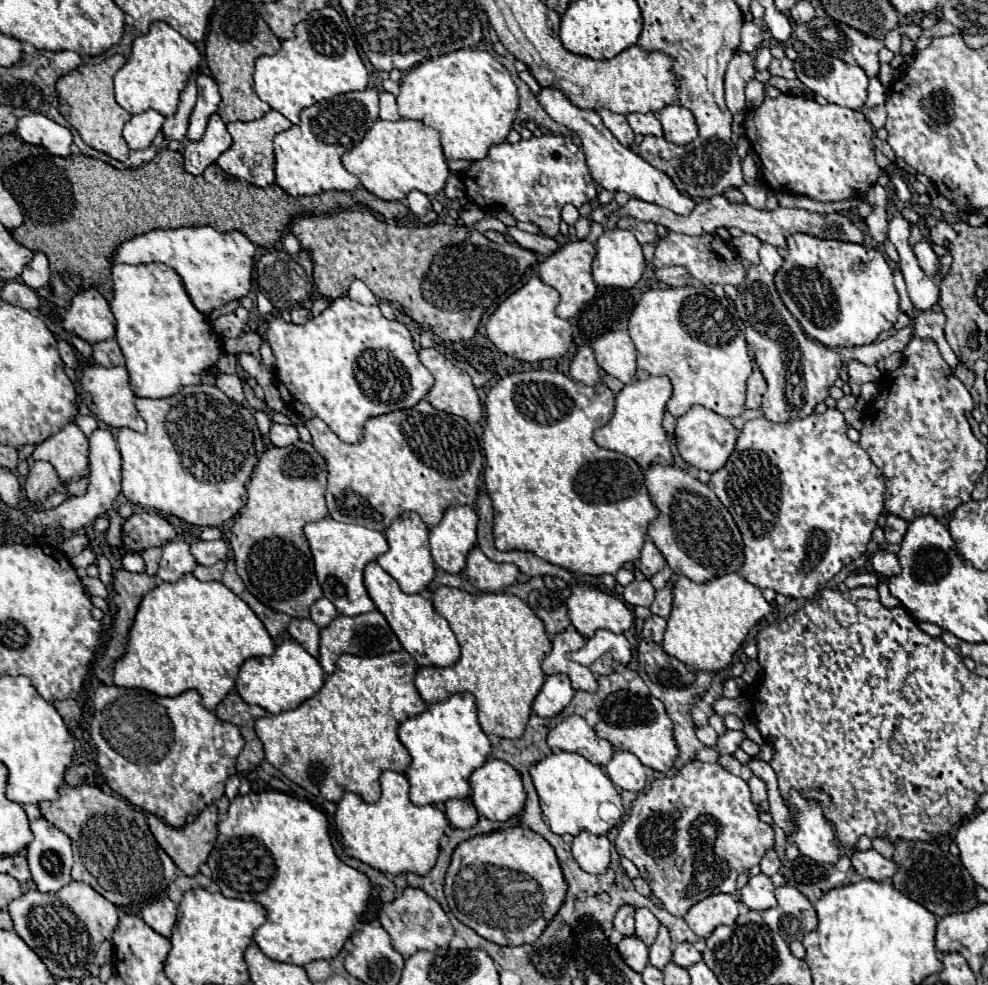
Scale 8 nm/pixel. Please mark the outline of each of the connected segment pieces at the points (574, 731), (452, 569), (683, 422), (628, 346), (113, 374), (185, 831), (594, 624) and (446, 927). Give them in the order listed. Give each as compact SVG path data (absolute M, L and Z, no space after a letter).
M583 716L565 718L549 732L547 742L553 750L577 752L597 766L607 766L615 752L613 744L609 740L599 738L595 734L595 728L589 726Z
M471 506L449 508L443 520L431 528L429 540L435 564L449 574L461 574L469 550L477 544L475 510Z
M695 406L687 414L677 418L675 438L677 438L679 454L685 462L689 462L697 470L717 472L719 468L723 468L723 464L727 462L727 458L735 450L737 430L733 428L733 424L727 418L715 414L713 410L707 410L703 406Z
M625 330L607 332L607 334L599 336L595 340L593 348L595 348L599 366L607 374L619 378L623 384L631 384L635 380L637 350L635 350L631 336Z
M97 364L85 366L81 372L81 396L83 402L89 406L89 410L107 426L115 428L131 428L135 432L145 432L145 420L139 416L135 408L135 394L129 386L129 372L123 366L113 368L101 368Z
M211 804L207 806L195 822L183 826L183 828L173 828L169 824L165 824L163 820L159 820L157 816L149 816L149 828L155 836L155 840L159 842L159 846L173 858L173 862L177 864L179 870L183 870L187 876L195 876L199 874L199 864L207 862L207 856L209 852L213 850L215 846L215 840L217 840L217 806Z
M587 584L571 586L567 614L585 638L591 638L601 628L621 634L633 624L633 614L623 600Z
M407 886L391 904L383 906L383 910L379 914L379 922L389 932L393 948L399 954L403 954L405 958L419 950L433 952L435 948L445 948L445 946L449 946L449 942L453 938L453 926L451 926L447 914L443 912L443 908L439 906L439 902L429 898L423 890L411 888L411 886Z

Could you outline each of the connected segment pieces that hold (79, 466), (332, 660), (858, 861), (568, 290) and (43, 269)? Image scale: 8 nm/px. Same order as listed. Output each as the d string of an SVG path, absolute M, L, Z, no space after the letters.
M67 424L61 432L45 440L33 450L33 460L49 462L63 484L89 476L89 440L77 428Z
M371 610L359 616L337 616L327 628L321 630L321 646L319 646L319 662L327 674L333 674L335 664L341 654L355 654L355 656L379 656L401 650L401 642L397 640L395 632L391 630L389 622L379 610Z
M873 848L863 850L863 852L861 850L853 852L851 862L853 862L853 868L857 870L859 876L873 878L873 880L879 880L879 882L889 882L899 868L899 864L893 858L883 858Z
M575 240L569 242L565 246L561 246L557 252L553 252L551 256L547 256L541 264L539 264L539 278L553 286L559 294L561 294L561 302L557 306L557 316L559 318L573 318L589 300L593 300L597 286L593 282L591 276L591 262L593 262L593 254L595 254L595 246L587 240Z
M35 252L35 258L33 258L31 264L27 264L27 268L23 270L21 280L23 280L27 286L39 290L39 288L43 288L43 286L49 284L49 278L51 278L51 270L49 270L49 260L47 260L47 256L45 256L43 252Z

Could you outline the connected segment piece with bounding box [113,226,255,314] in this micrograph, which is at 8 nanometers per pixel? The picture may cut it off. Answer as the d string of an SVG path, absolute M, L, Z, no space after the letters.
M189 226L177 230L151 230L147 234L135 236L117 248L113 262L163 262L175 268L175 272L179 272L183 278L195 308L199 308L203 314L209 314L211 310L217 310L249 294L253 256L255 246L241 232L217 232L211 226Z

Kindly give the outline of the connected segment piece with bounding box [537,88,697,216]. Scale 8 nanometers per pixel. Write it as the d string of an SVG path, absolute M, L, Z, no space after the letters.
M541 88L541 94L537 96L537 100L543 104L547 114L555 122L565 124L569 130L573 130L581 138L589 172L591 172L593 180L599 186L603 186L605 190L611 190L611 192L617 192L617 190L619 192L627 192L633 198L639 198L639 200L645 200L645 202L653 202L657 206L669 208L669 210L673 210L675 214L681 214L681 216L687 216L695 208L697 202L691 196L679 192L675 188L673 180L665 172L653 168L639 154L635 154L627 146L619 144L619 140L615 140L615 136L605 128L605 124L601 122L599 114L595 110L581 110L581 108L573 106L567 100L567 96L563 92L559 92L557 88Z

